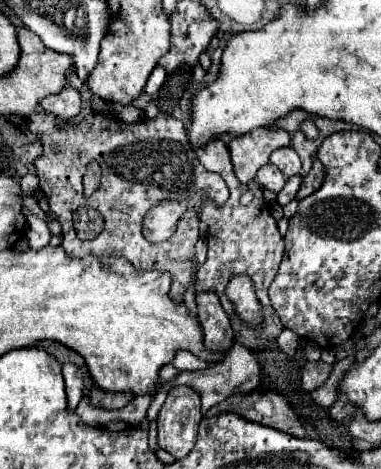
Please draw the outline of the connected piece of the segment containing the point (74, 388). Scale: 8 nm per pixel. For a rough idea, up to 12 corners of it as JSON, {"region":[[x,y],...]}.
{"region":[[66,363],[62,367],[68,395],[68,411],[82,399],[82,371]]}

